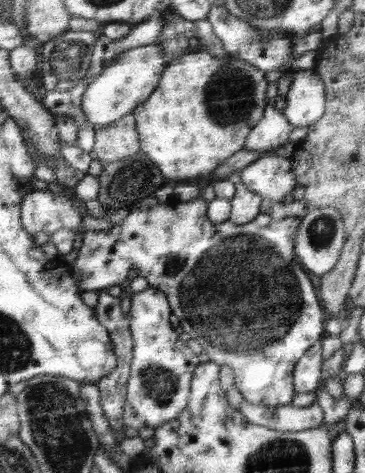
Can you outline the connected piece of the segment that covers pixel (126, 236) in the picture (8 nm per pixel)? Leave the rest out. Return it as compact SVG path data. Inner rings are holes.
M41 187L25 197L20 219L30 234L51 235L65 228L75 233L81 231L82 246L73 262L73 279L81 292L123 286L128 282L129 270L139 269L137 276L145 277L149 286L159 288L168 296L184 333L200 347L200 351L205 351L209 360L233 369L234 386L243 399L253 404L277 407L291 404L296 390L293 387L296 364L323 333L323 313L315 297L315 287L307 271L301 271L299 257L293 251L297 226L306 214L306 203L304 199L285 201L280 205L271 203L273 207L267 205L267 209L259 212L255 219L237 225L231 220L221 223L209 220L208 202L199 197L187 202L174 198L161 203L149 196L140 200L135 208L129 209L125 219L118 225L114 224L110 230L87 231L77 203L73 203L68 194L57 194L57 191Z

